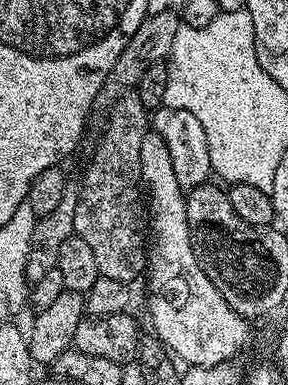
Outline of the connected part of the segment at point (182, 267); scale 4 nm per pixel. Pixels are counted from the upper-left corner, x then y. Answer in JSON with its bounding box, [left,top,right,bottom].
[139,133,250,366]

